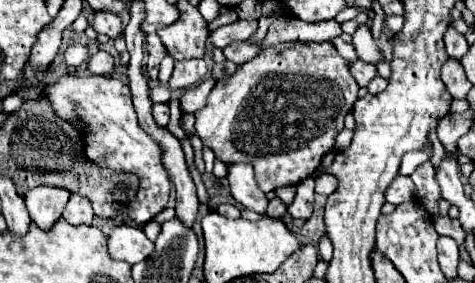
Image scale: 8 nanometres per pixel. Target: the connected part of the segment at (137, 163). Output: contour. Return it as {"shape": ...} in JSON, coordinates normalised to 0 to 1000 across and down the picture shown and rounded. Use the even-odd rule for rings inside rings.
{"shape":[[[135,265],[105,307],[101,350],[109,357],[114,399],[139,428],[156,428],[160,406],[181,428],[181,548],[211,583],[227,583],[236,604],[278,604],[295,625],[295,668],[274,710],[269,760],[291,788],[312,788],[337,753],[362,668],[354,611],[337,569],[333,512],[299,463],[278,371],[269,300],[240,272],[156,272]]]}

